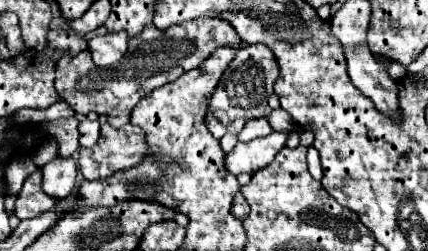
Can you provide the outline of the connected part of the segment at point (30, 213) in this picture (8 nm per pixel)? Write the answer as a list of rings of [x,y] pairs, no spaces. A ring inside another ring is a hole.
[[[36,170],[34,174],[30,174],[30,178],[24,182],[24,188],[16,200],[16,216],[20,220],[26,218],[36,218],[40,214],[44,214],[46,210],[50,210],[50,206],[54,206],[54,198],[48,198],[42,190],[40,190],[40,170]]]

